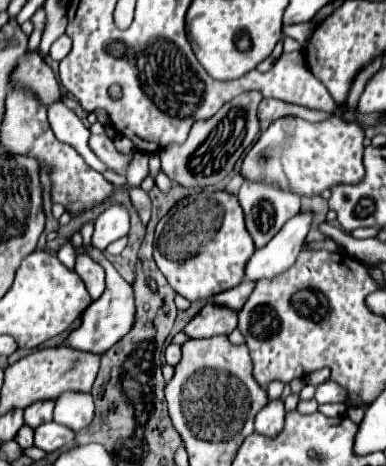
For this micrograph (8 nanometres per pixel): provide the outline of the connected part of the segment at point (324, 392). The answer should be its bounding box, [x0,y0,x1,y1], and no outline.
[316,380,354,408]

